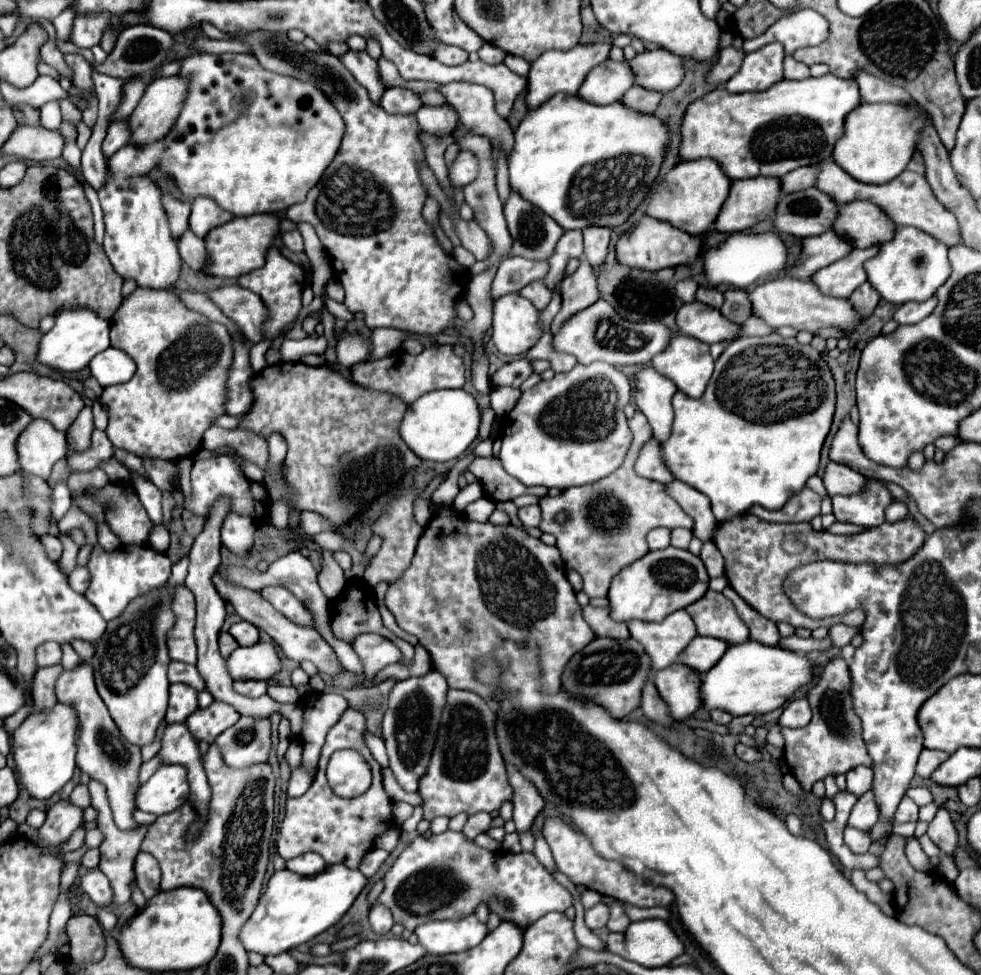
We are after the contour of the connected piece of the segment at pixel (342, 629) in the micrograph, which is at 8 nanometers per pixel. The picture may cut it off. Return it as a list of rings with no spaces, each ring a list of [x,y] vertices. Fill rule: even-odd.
[[[364,582],[346,584],[342,600],[338,602],[338,612],[332,620],[332,632],[336,636],[342,636],[342,640],[346,642],[364,632],[382,634],[401,650],[402,660],[399,663],[402,665],[409,664],[415,653],[413,645],[398,639],[394,634],[390,634],[390,630],[384,628],[380,612],[374,602],[374,590],[368,588],[368,584]]]

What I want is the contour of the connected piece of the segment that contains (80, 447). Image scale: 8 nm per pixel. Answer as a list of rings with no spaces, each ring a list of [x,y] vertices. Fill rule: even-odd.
[[[86,406],[78,418],[74,420],[74,424],[66,430],[66,436],[68,436],[68,444],[74,452],[84,452],[90,448],[90,436],[92,436],[92,430],[94,430],[94,422],[92,422],[92,408]]]

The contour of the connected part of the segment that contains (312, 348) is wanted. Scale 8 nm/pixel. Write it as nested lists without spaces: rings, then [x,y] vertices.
[[[324,335],[316,338],[307,336],[303,339],[290,339],[286,337],[280,347],[280,353],[283,362],[298,362],[306,354],[320,354],[320,348],[322,348],[322,352],[326,350],[326,338],[324,338]]]

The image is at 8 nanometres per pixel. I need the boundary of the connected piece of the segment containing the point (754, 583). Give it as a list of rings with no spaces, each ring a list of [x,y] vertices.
[[[740,514],[718,524],[718,528],[712,534],[714,546],[724,556],[724,574],[730,586],[746,602],[750,602],[752,608],[756,608],[762,616],[774,622],[788,622],[794,628],[810,628],[810,630],[816,630],[820,626],[830,628],[840,622],[848,626],[860,627],[866,616],[862,610],[850,610],[842,616],[830,616],[830,618],[820,618],[820,620],[806,616],[792,604],[792,600],[784,594],[784,588],[782,588],[786,576],[792,570],[796,570],[802,564],[810,564],[818,560],[834,560],[834,562],[846,562],[846,564],[870,562],[874,566],[886,566],[886,564],[898,566],[910,560],[922,548],[924,540],[926,540],[926,534],[922,532],[920,524],[910,518],[898,524],[884,522],[878,528],[870,528],[854,536],[836,536],[826,530],[816,532],[808,522],[770,524],[770,522],[760,520],[758,516]]]

